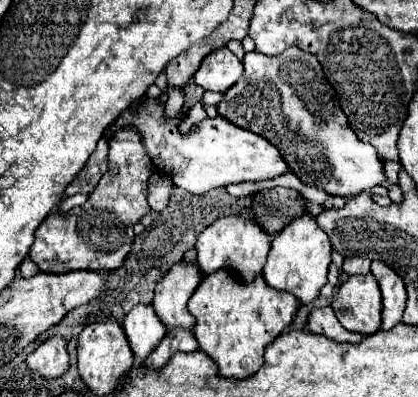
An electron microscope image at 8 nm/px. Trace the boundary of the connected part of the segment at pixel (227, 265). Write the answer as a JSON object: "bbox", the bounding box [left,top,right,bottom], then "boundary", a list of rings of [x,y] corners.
{"bbox":[195,215,269,283],"boundary":[[[229,215],[229,217],[219,217],[207,229],[203,229],[195,247],[197,247],[197,265],[203,275],[215,273],[219,269],[227,269],[237,281],[251,283],[263,271],[269,253],[269,237],[267,233],[263,233],[261,227],[253,225],[249,217]]]}

